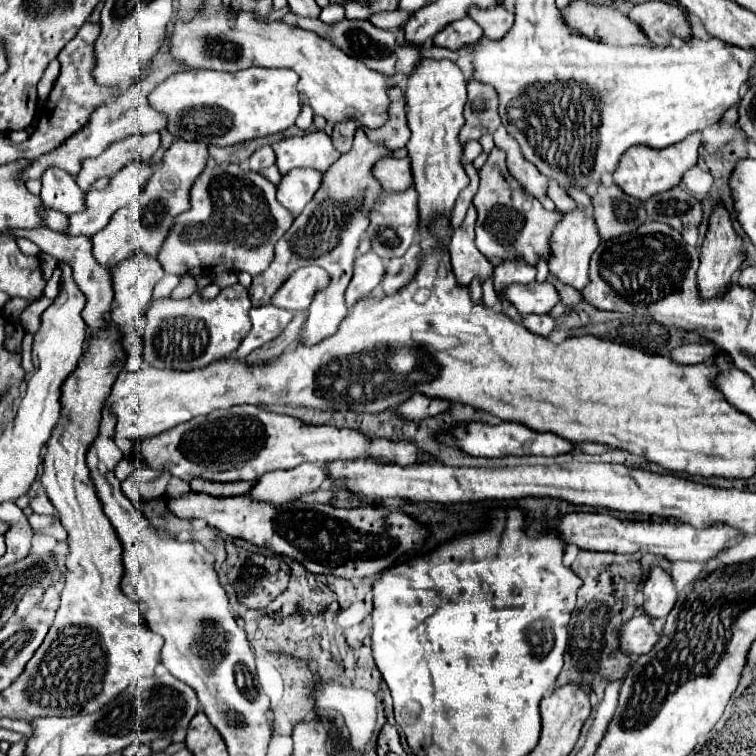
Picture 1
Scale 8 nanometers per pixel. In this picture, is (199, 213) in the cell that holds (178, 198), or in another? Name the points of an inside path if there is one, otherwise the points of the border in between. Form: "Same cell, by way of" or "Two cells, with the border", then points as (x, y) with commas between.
Two cells, with the border (165, 238), (167, 233), (169, 233), (170, 226), (173, 226), (174, 218), (178, 214), (190, 209), (189, 193), (191, 187), (195, 179), (206, 169)

